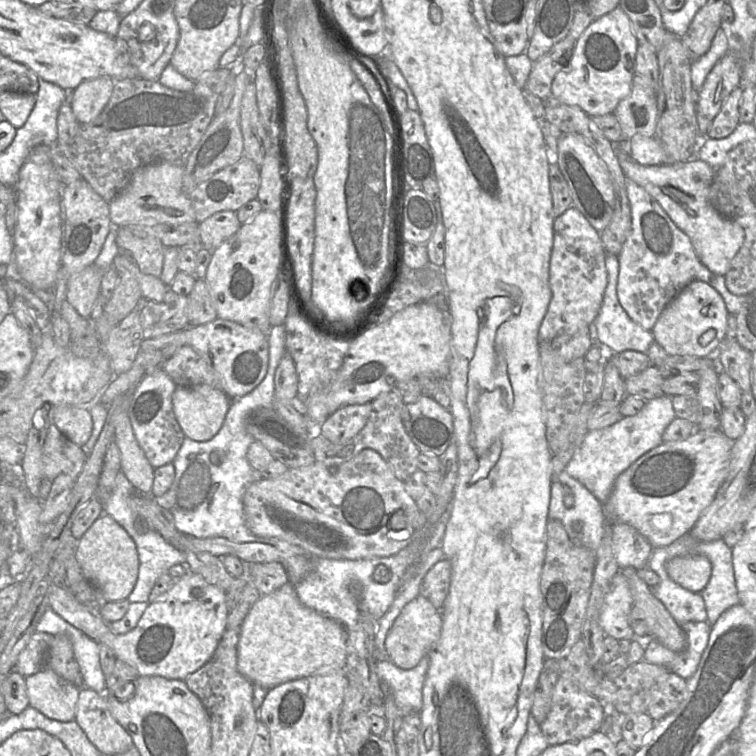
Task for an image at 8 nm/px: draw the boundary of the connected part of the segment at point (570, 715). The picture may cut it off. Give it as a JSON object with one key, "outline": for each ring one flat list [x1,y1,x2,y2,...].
{"outline":[[560,676,553,690,550,711,540,729,549,745,577,741,599,731,604,712,605,705,600,700,578,688,569,678]]}

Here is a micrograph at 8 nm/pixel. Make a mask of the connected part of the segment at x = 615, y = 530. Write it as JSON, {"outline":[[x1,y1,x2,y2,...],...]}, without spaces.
{"outline":[[622,522,612,523,610,536,620,570,631,567,638,571,647,567,653,546,634,527]]}

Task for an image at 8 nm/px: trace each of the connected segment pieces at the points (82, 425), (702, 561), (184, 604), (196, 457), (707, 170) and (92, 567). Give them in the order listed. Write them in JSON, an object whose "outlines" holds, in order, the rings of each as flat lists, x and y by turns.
{"outlines":[[[60,405,54,410,53,423,74,444,82,447,89,440,93,421,90,410]],[[677,556,666,563,666,571,683,588,701,593,711,577,712,565,705,556]],[[191,570,157,601,149,603,137,626,127,634,113,634,100,615,94,615,64,586,48,583,45,596,49,609,99,644,110,647,117,659,134,667,141,676,184,681,211,659,227,630,226,593]],[[283,322,283,324,280,324,278,326,272,326,271,327,269,335,268,335,268,347,269,347,269,364,268,364,267,373,266,373,264,379,262,380,262,382,256,388,254,388,251,392,249,392,248,394,231,400,231,405,230,405,229,411,227,412,227,414,225,416,225,420,223,422,223,425,222,425,221,429,219,430,219,432,212,439,210,439,208,441,204,441,204,442,198,442,198,441,194,441,194,440,191,440,191,439,186,438,186,437,184,438,184,441,181,445,180,450,178,451,176,457,172,461,172,463,175,467,175,478,172,482,172,485,170,486,170,488,168,489,168,491,165,494,163,494,162,496,160,496,158,498,155,498,160,506,162,506,165,509,168,509,172,513,173,518,174,518,174,525,175,525,176,529,184,535,189,535,189,536,193,536,196,538,223,537,223,538,226,538,230,541,238,542,238,543,247,543,247,542,266,543,266,539,270,539,270,540,274,539,274,538,258,537,258,536,254,535,246,525,245,515,244,515,244,510,243,510,243,497,244,497,245,491,248,488,248,486,254,480,256,480,256,478,258,477,257,472,250,466,248,459,247,459,248,448,249,448,250,444,255,440,246,431,246,428,244,426,244,420,245,420,246,415,251,410,253,410,257,407,268,407,268,408,273,407,273,403,274,403,274,376,275,376,277,366,280,362,282,356,286,352,285,351,284,322]],[[627,146,621,151,616,150,620,167,625,177,643,187,665,210,671,220,690,238,692,245,703,265,711,272,725,276,734,257,744,241,744,230,734,220,721,215,710,201,710,188,715,176,715,169,705,161,693,157,686,162,643,166,632,160,625,152]],[[103,513,78,540,76,559,84,577,98,589,106,602,128,599,138,577,138,552,135,542,127,531,110,515]]]}

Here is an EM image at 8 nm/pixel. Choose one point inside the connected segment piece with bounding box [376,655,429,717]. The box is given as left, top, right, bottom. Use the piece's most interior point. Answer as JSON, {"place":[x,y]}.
{"place":[406,686]}

